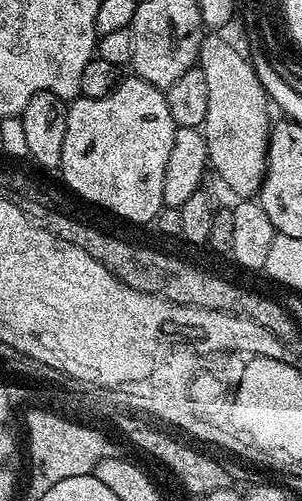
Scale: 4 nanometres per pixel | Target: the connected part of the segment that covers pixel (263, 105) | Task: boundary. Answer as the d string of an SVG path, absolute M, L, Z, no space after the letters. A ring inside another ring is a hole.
M222 36L203 37L197 60L204 72L204 81L208 83L208 116L204 133L209 165L232 193L239 194L239 199L250 200L261 191L262 178L266 174L272 103L256 76L253 62L232 43L218 37Z

